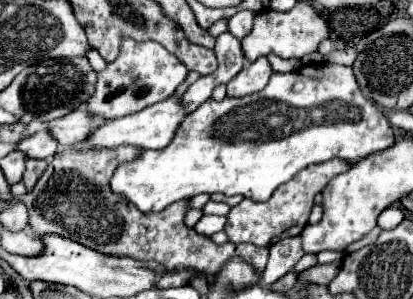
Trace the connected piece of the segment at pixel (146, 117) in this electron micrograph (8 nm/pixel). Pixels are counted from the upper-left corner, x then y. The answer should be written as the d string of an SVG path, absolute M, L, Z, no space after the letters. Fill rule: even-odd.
M172 96L164 102L148 106L136 114L108 120L98 130L94 130L94 134L88 140L88 148L116 148L122 144L130 144L130 146L138 146L144 150L160 150L172 142L178 126L184 122L186 116L188 116L188 112L186 112L184 104L176 96Z

